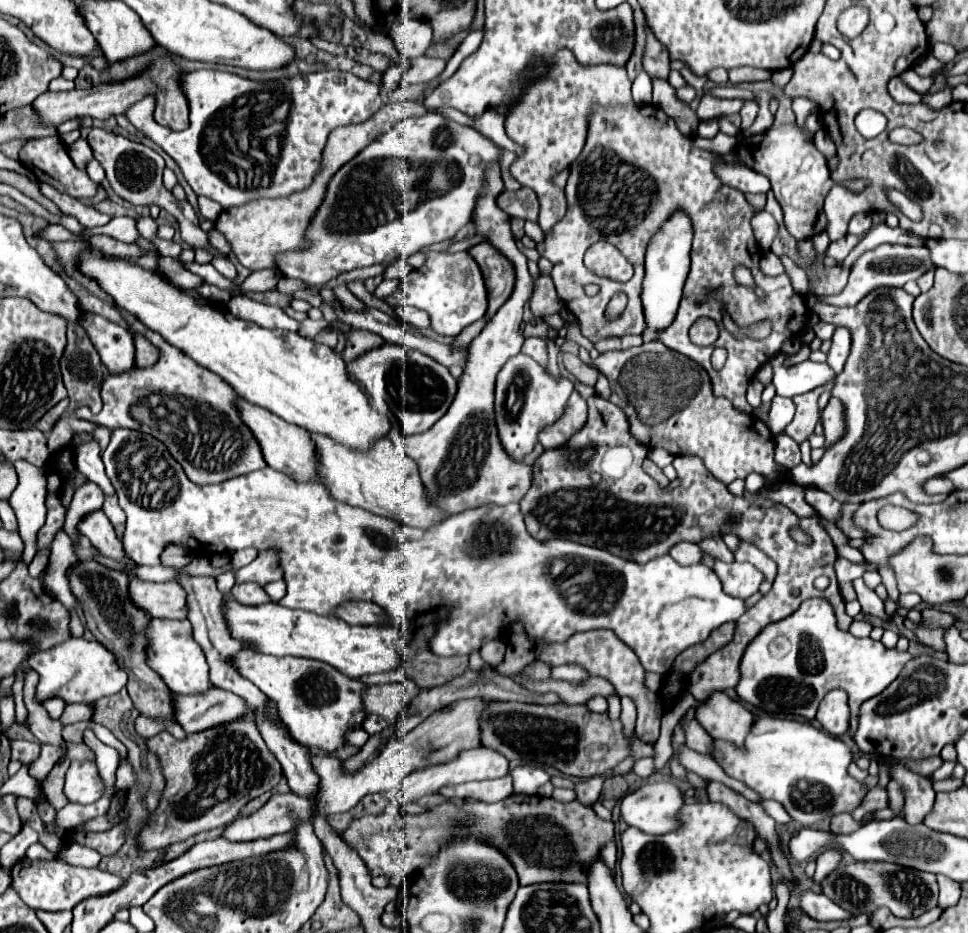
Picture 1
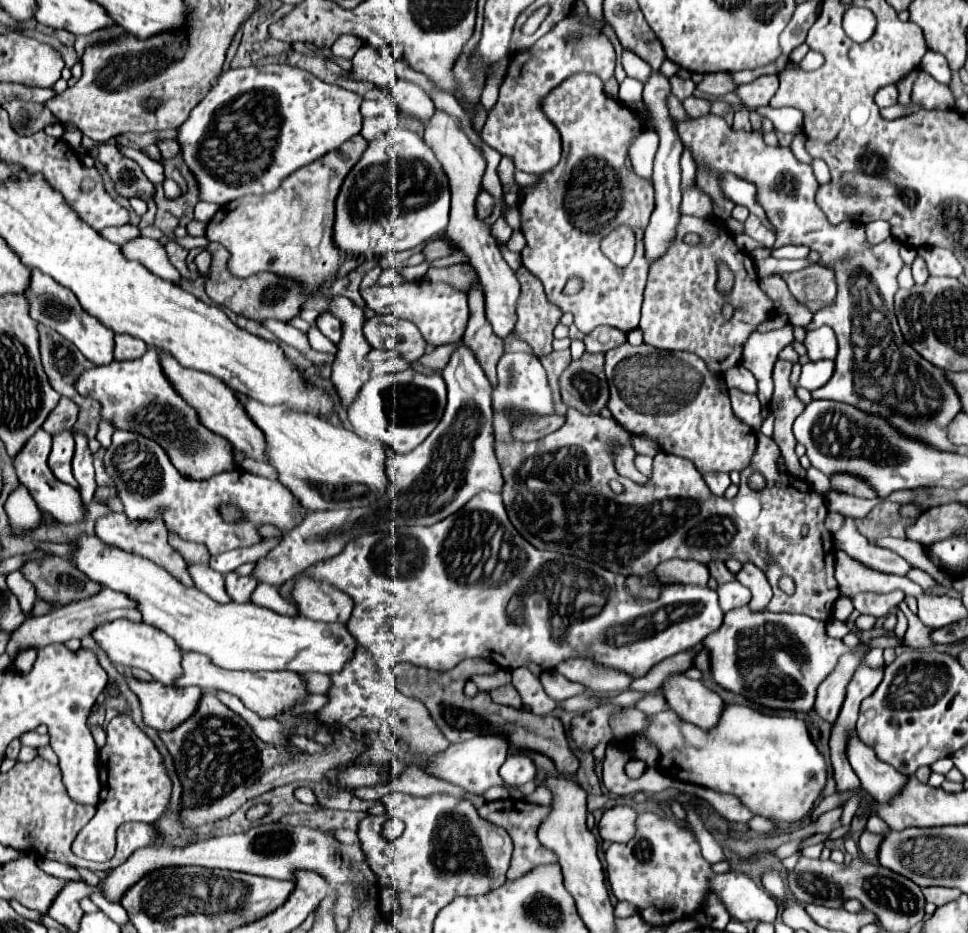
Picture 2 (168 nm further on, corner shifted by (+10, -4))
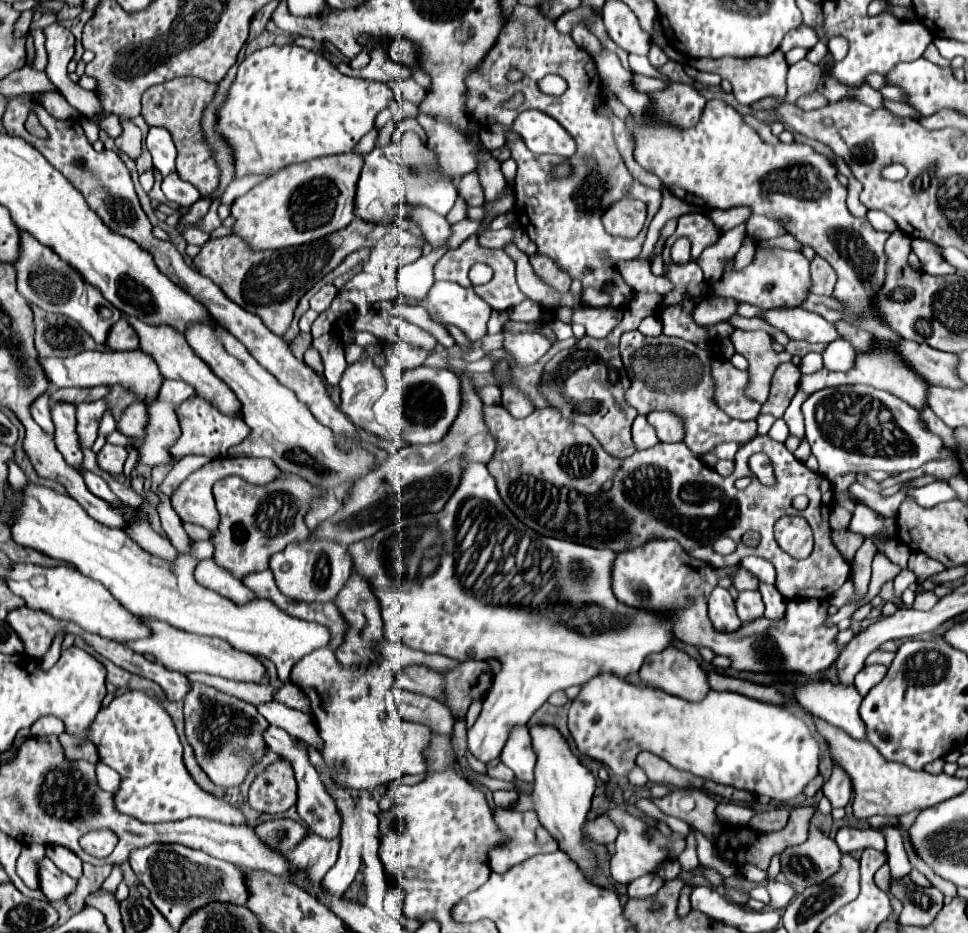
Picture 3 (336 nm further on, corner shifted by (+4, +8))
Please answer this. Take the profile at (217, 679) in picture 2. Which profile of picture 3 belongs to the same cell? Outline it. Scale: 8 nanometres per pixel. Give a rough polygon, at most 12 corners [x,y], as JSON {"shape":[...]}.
{"shape":[[159,620],[127,644],[175,672],[261,682],[265,664]]}

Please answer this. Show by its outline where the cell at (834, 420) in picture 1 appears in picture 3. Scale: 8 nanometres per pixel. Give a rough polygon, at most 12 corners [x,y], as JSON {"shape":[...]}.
{"shape":[[837,386],[803,406],[819,472],[905,472],[941,436],[897,396]]}

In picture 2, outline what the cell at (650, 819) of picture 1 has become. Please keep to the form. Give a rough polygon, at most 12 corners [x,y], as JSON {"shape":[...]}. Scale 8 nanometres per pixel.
{"shape":[[609,808],[597,824],[607,842],[629,842],[637,812]]}

